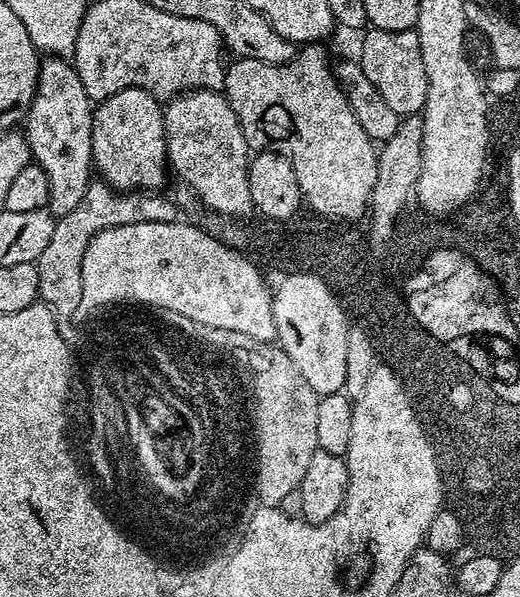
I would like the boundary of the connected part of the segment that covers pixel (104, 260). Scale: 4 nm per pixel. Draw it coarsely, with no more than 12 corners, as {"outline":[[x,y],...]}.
{"outline":[[183,220],[98,230],[86,320],[105,304],[275,338],[272,287]]}

